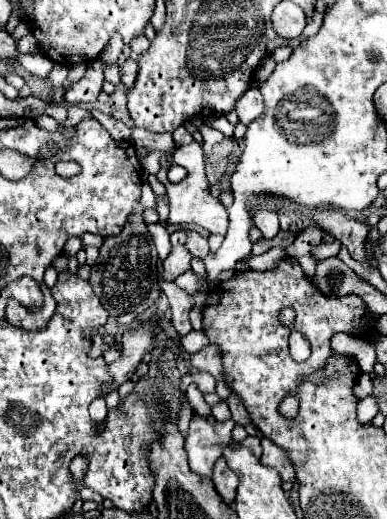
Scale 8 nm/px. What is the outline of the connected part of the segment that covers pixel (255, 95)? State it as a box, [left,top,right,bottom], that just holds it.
[235,87,263,125]

